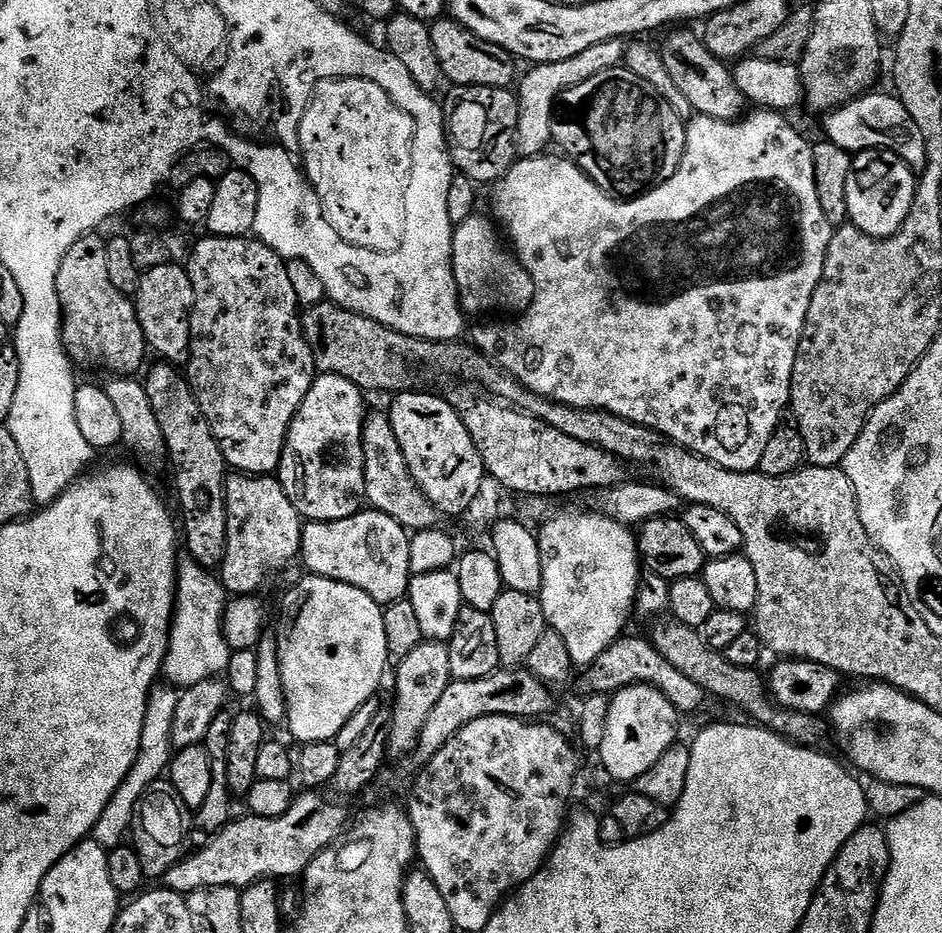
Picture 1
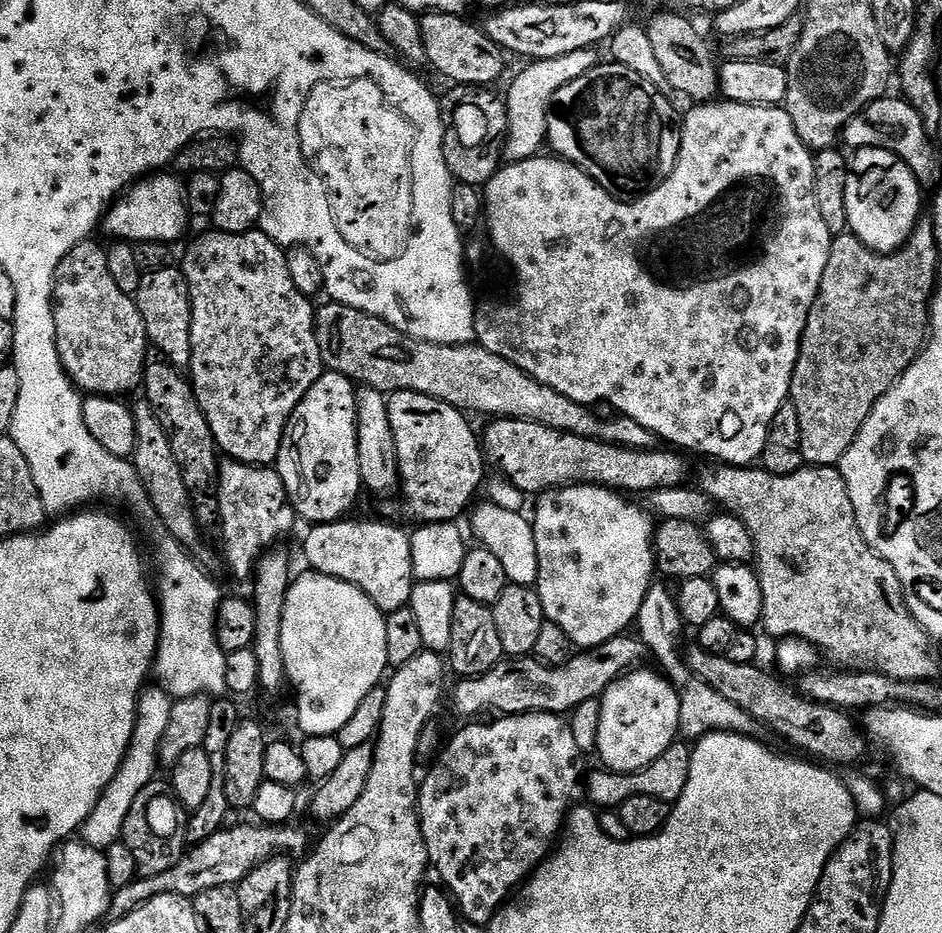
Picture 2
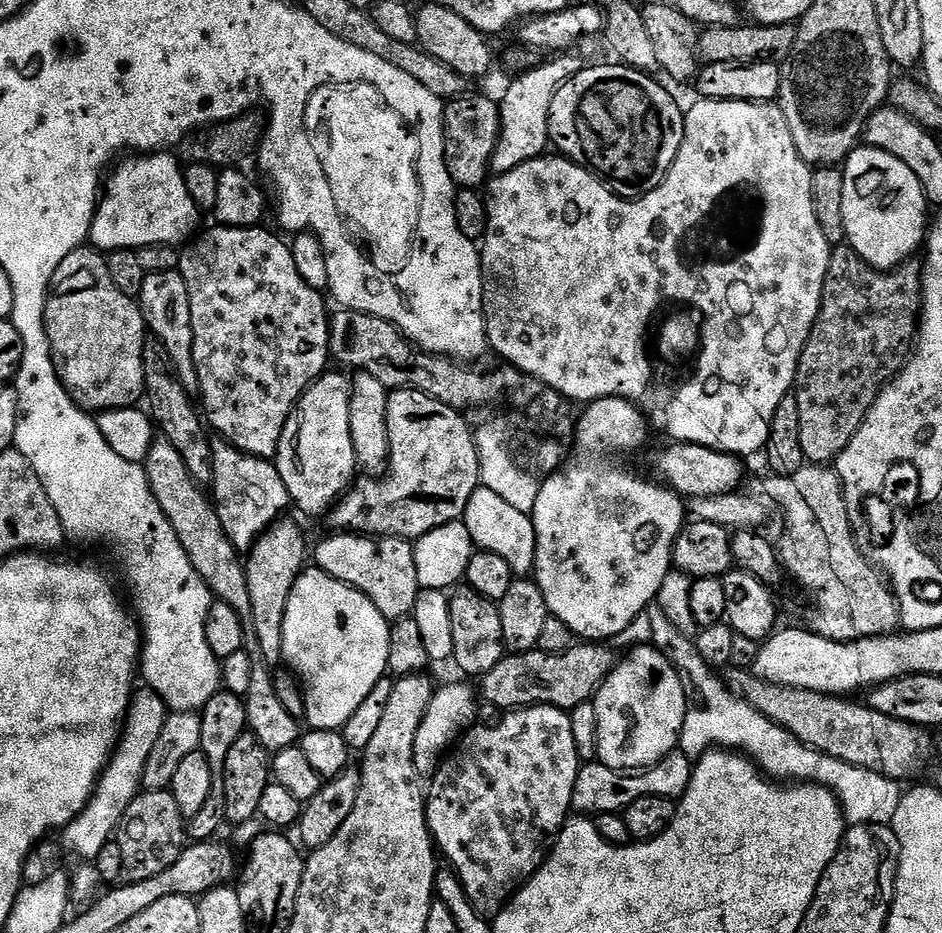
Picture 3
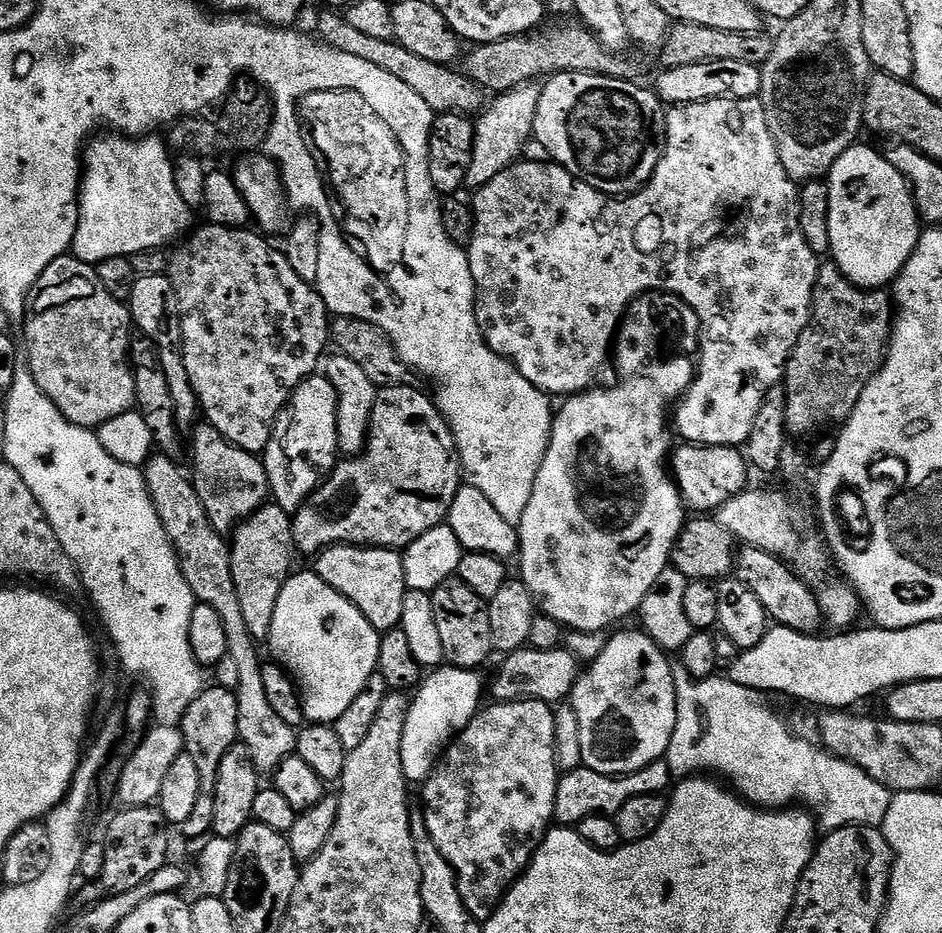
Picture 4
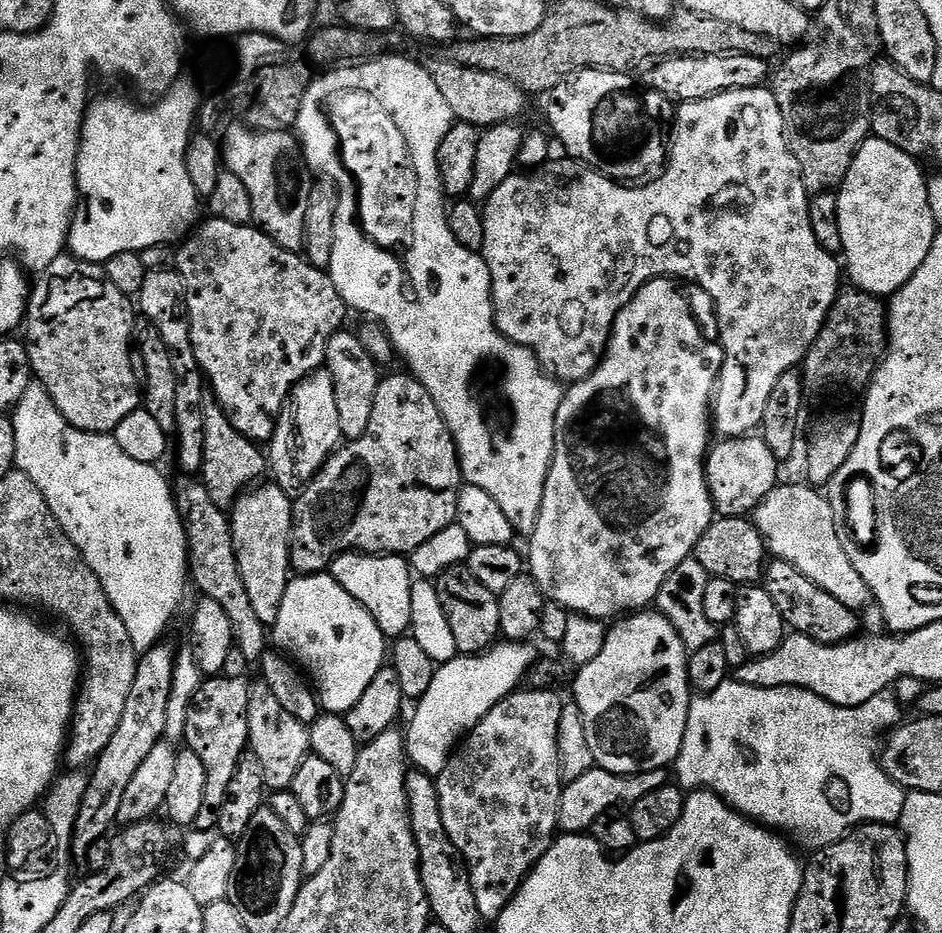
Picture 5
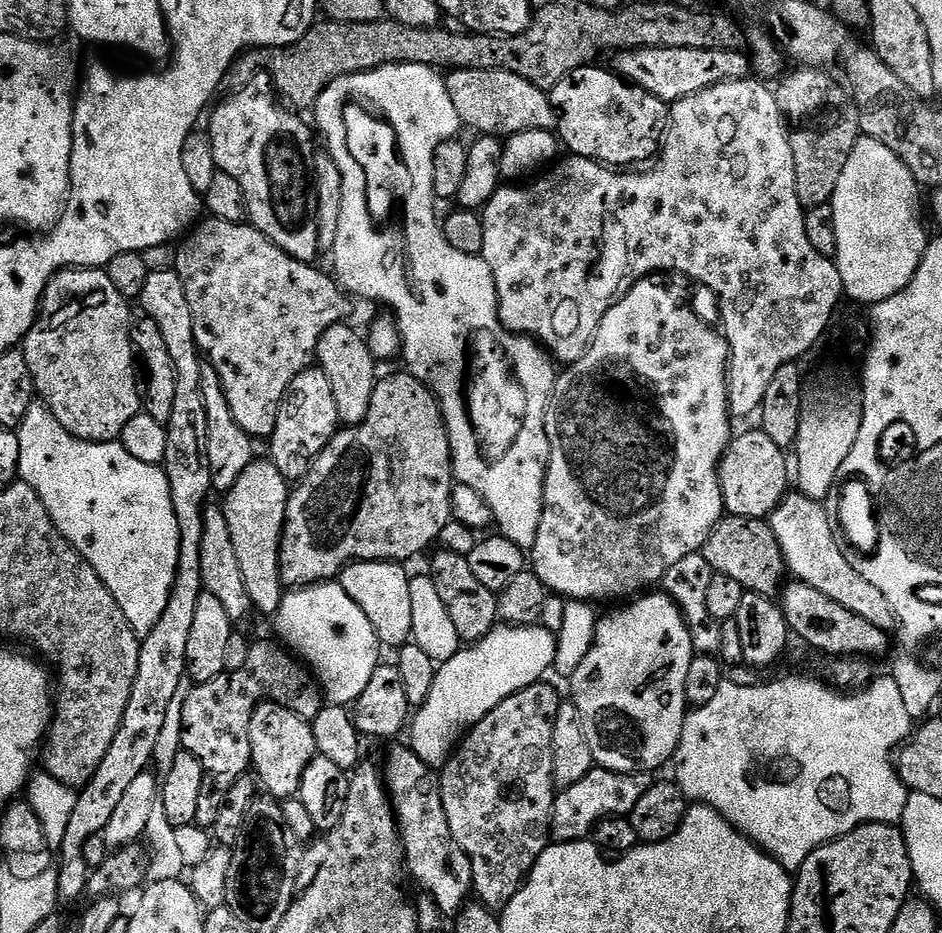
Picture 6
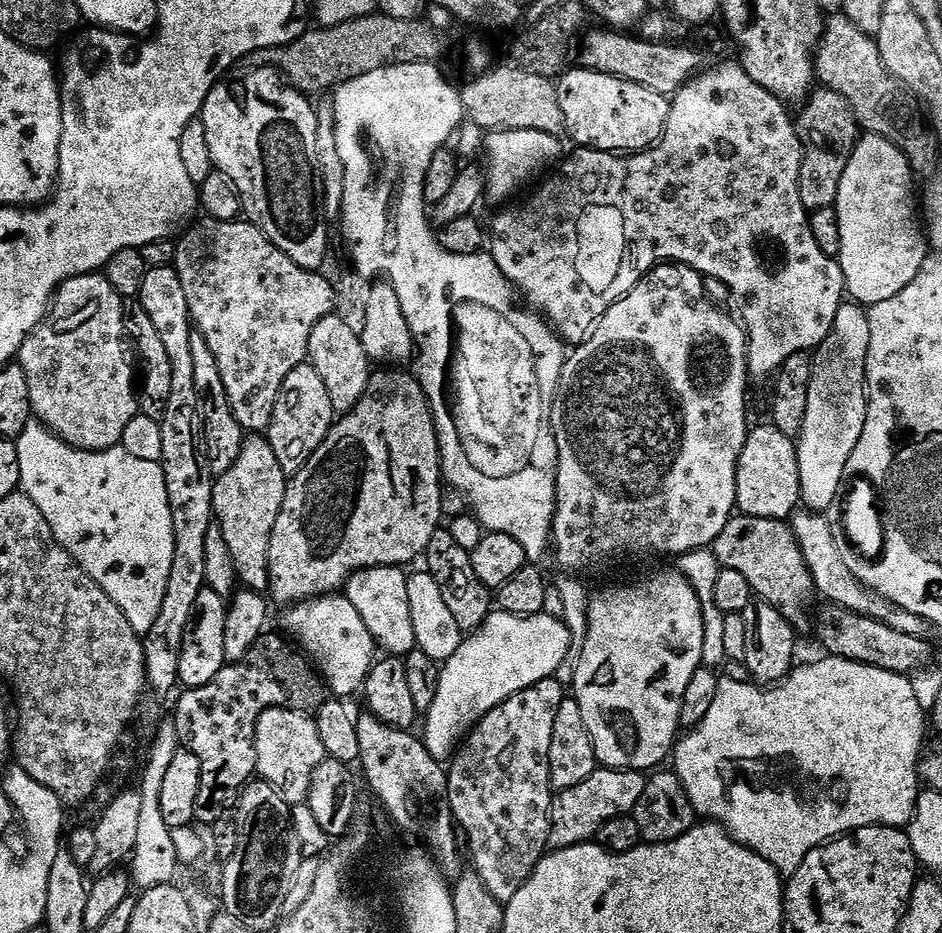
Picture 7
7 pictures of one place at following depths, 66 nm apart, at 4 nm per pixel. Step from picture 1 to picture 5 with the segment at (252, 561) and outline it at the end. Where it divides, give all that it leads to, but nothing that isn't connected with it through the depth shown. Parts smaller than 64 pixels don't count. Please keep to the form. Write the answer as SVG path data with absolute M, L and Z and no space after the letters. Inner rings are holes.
M215 402L207 405L204 429L206 430L204 461L199 475L202 477L204 489L210 494L210 502L214 502L214 506L228 510L261 479L259 476L263 472L265 475L266 456L256 449L259 447L253 441L246 439L238 430L234 430L232 423L225 418L223 408Z

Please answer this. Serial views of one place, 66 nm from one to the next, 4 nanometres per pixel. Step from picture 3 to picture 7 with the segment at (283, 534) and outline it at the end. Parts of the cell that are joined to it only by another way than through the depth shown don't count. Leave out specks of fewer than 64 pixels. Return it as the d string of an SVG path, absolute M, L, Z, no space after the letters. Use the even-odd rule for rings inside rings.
M252 434L245 439L238 462L230 466L225 476L215 477L212 485L212 515L222 530L222 538L226 538L226 546L230 546L230 558L234 558L239 583L249 592L268 592L270 534L274 522L278 522L288 481L282 466L278 466L278 458L274 458L268 439Z

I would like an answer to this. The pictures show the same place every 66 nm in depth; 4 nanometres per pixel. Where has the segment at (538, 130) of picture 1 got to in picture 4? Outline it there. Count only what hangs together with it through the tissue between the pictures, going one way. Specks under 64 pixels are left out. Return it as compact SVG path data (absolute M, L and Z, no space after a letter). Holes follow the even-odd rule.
M539 83L523 84L517 88L510 88L507 92L499 93L495 97L497 100L488 109L487 107L483 109L484 117L475 121L476 141L472 165L468 167L466 181L469 189L478 189L494 178L498 178L502 170L517 163L525 155L524 147L538 128L541 95L542 88Z

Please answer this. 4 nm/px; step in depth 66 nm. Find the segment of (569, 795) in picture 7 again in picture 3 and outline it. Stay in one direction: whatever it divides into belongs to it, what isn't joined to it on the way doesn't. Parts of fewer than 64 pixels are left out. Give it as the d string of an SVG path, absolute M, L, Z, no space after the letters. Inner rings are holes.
M682 751L670 753L653 768L617 772L616 769L599 762L581 763L578 778L572 783L571 807L580 814L599 814L602 812L623 813L638 798L643 796L667 796L679 798L690 786L693 761Z

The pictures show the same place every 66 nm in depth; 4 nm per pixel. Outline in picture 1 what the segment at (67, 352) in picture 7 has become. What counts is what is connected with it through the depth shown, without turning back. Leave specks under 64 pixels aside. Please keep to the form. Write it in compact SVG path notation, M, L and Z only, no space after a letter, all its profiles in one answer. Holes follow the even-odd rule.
M89 234L74 242L66 258L62 258L56 279L62 309L62 336L77 361L97 364L112 376L135 377L136 371L145 367L144 355L149 355L150 349L138 322L135 303L114 290L110 282L106 271L107 245L105 237Z

